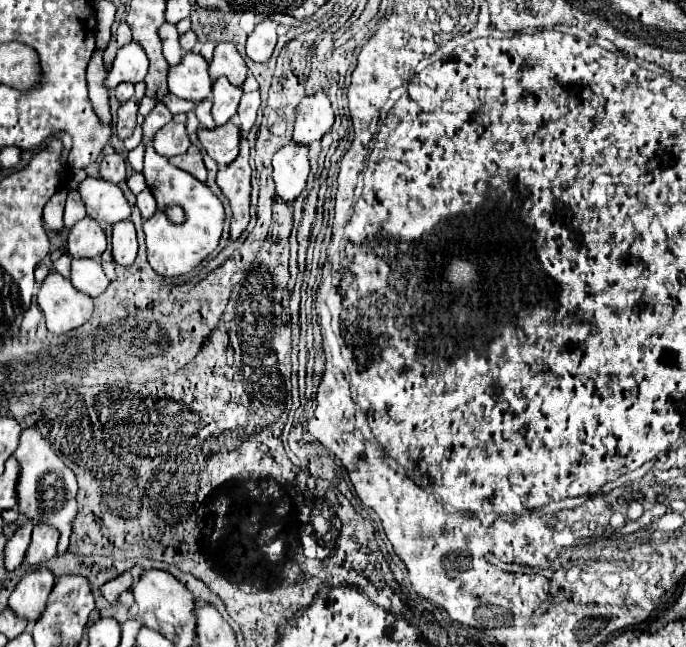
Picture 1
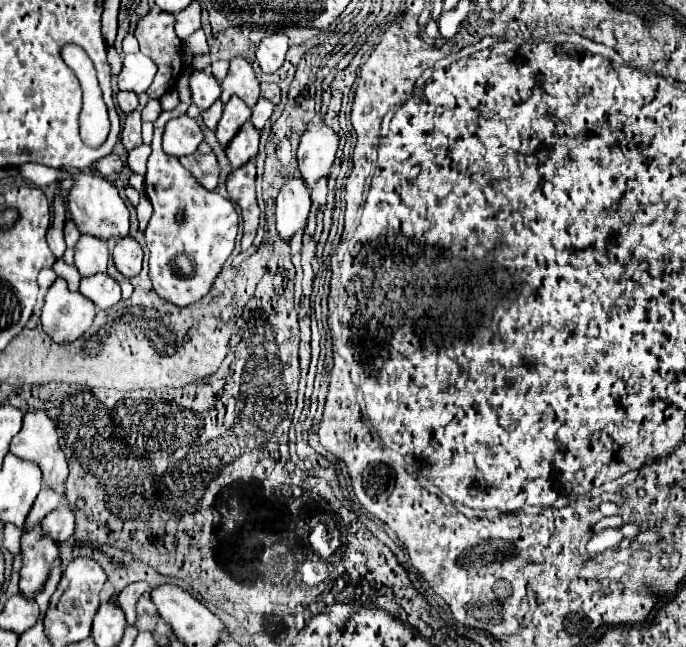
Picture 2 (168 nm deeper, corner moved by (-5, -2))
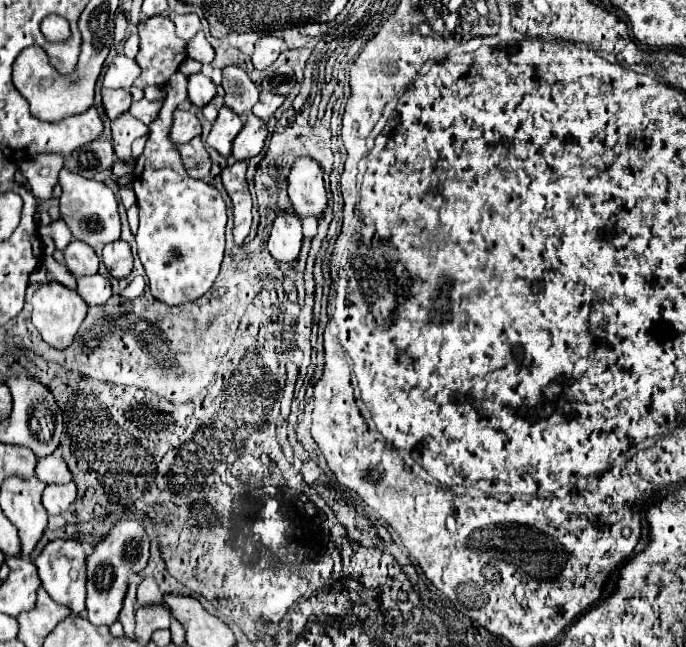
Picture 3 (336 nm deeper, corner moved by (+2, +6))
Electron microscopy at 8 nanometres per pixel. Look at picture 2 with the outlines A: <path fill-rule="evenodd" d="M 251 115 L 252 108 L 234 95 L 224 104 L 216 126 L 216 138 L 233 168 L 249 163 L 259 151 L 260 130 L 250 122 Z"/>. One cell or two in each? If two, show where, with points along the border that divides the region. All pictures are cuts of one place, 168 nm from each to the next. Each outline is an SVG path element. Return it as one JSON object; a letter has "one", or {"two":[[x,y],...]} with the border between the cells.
{"A":{"two":[[249,120],[236,132],[226,148]]}}

